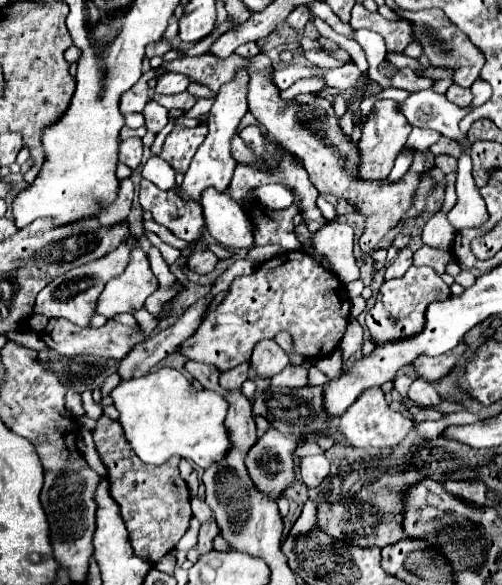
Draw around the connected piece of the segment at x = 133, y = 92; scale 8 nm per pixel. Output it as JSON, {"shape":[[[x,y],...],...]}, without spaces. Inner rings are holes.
{"shape":[[[151,69],[147,73],[141,75],[141,79],[121,97],[121,113],[141,113],[145,103],[149,101],[151,93],[149,93],[149,87],[147,87],[147,81],[149,79],[157,79],[157,77],[163,75],[163,72],[159,69]]]}

